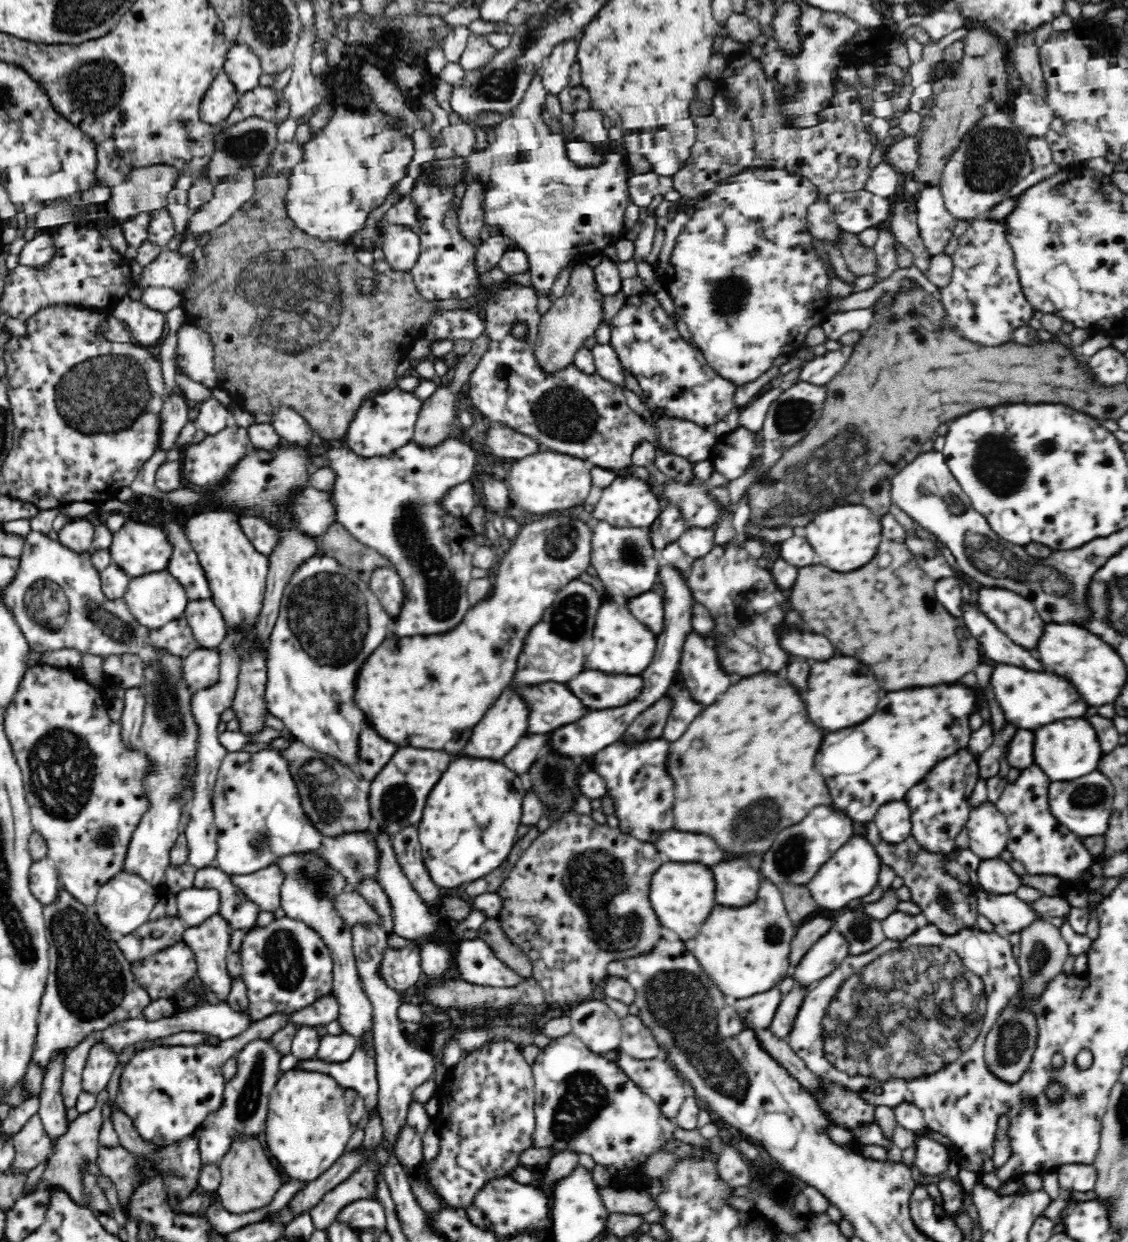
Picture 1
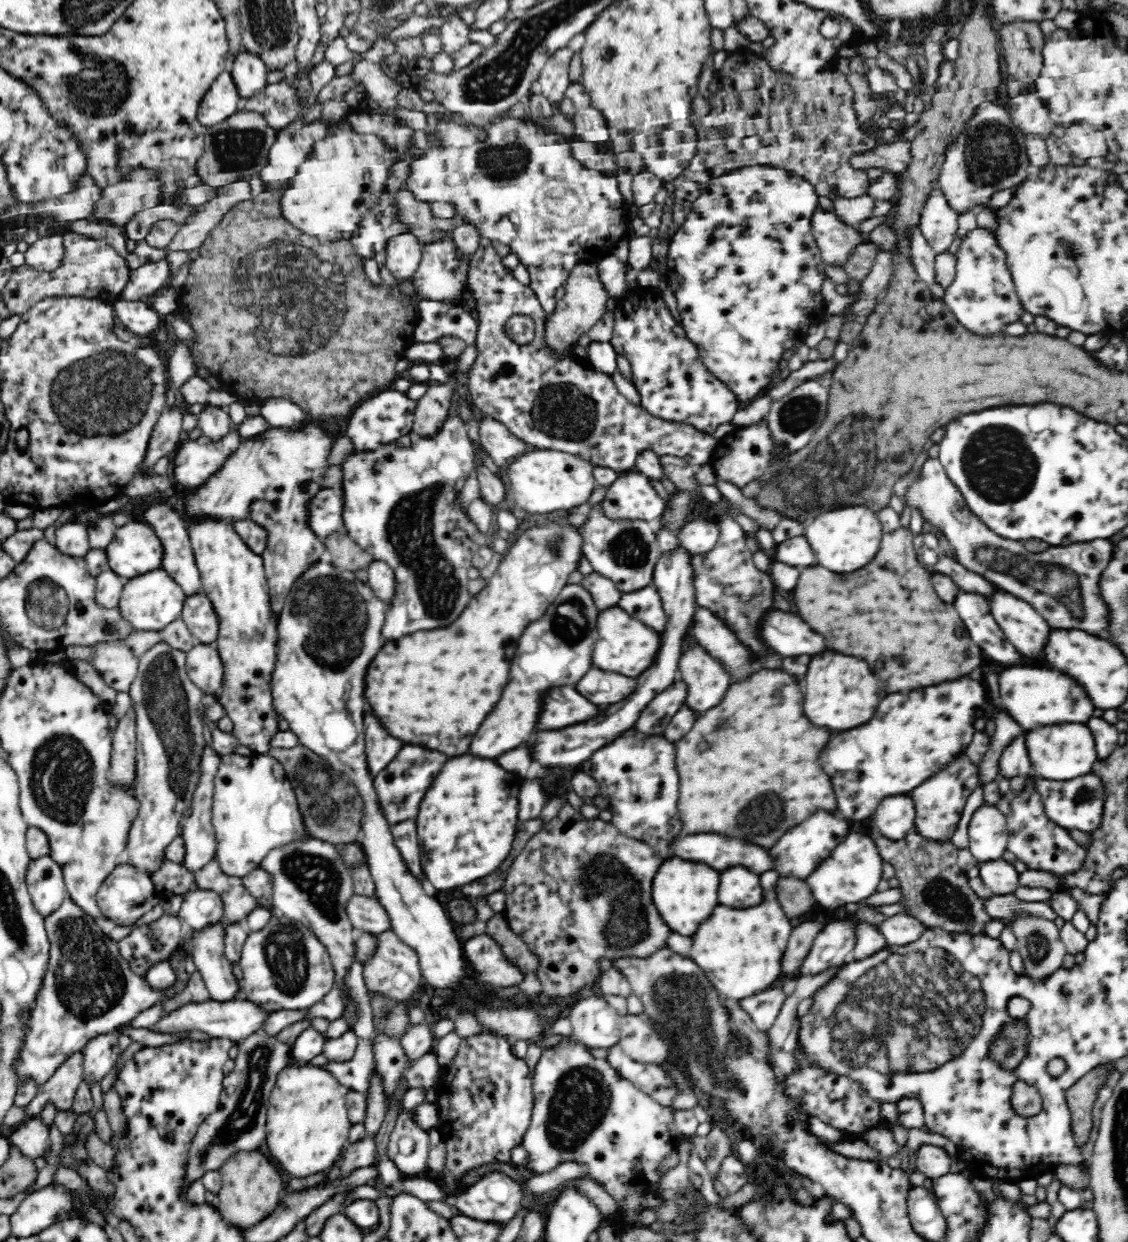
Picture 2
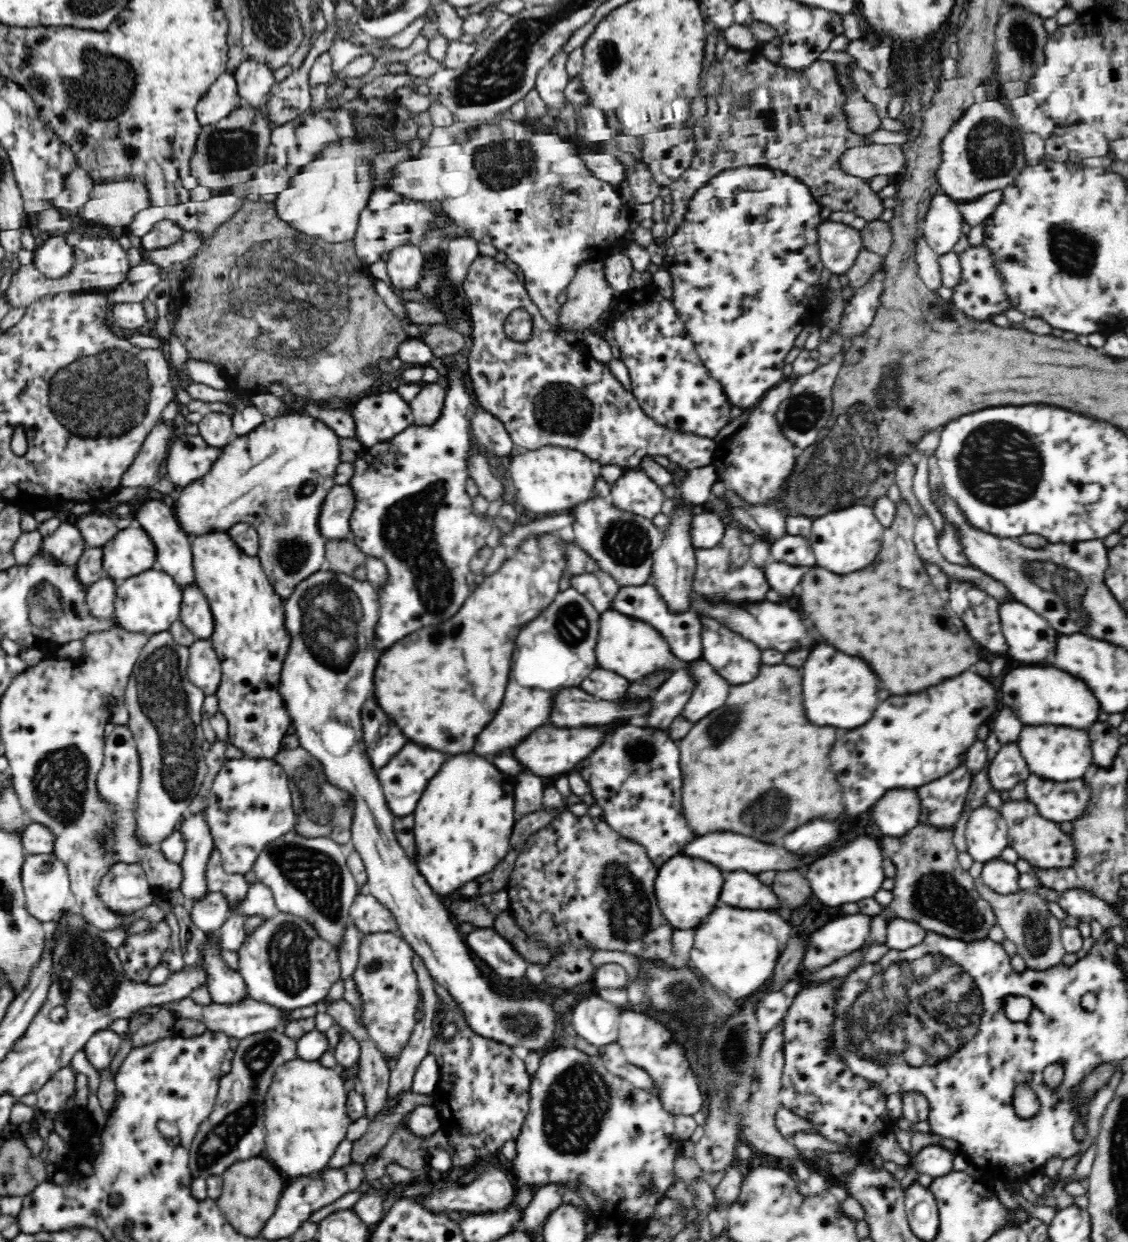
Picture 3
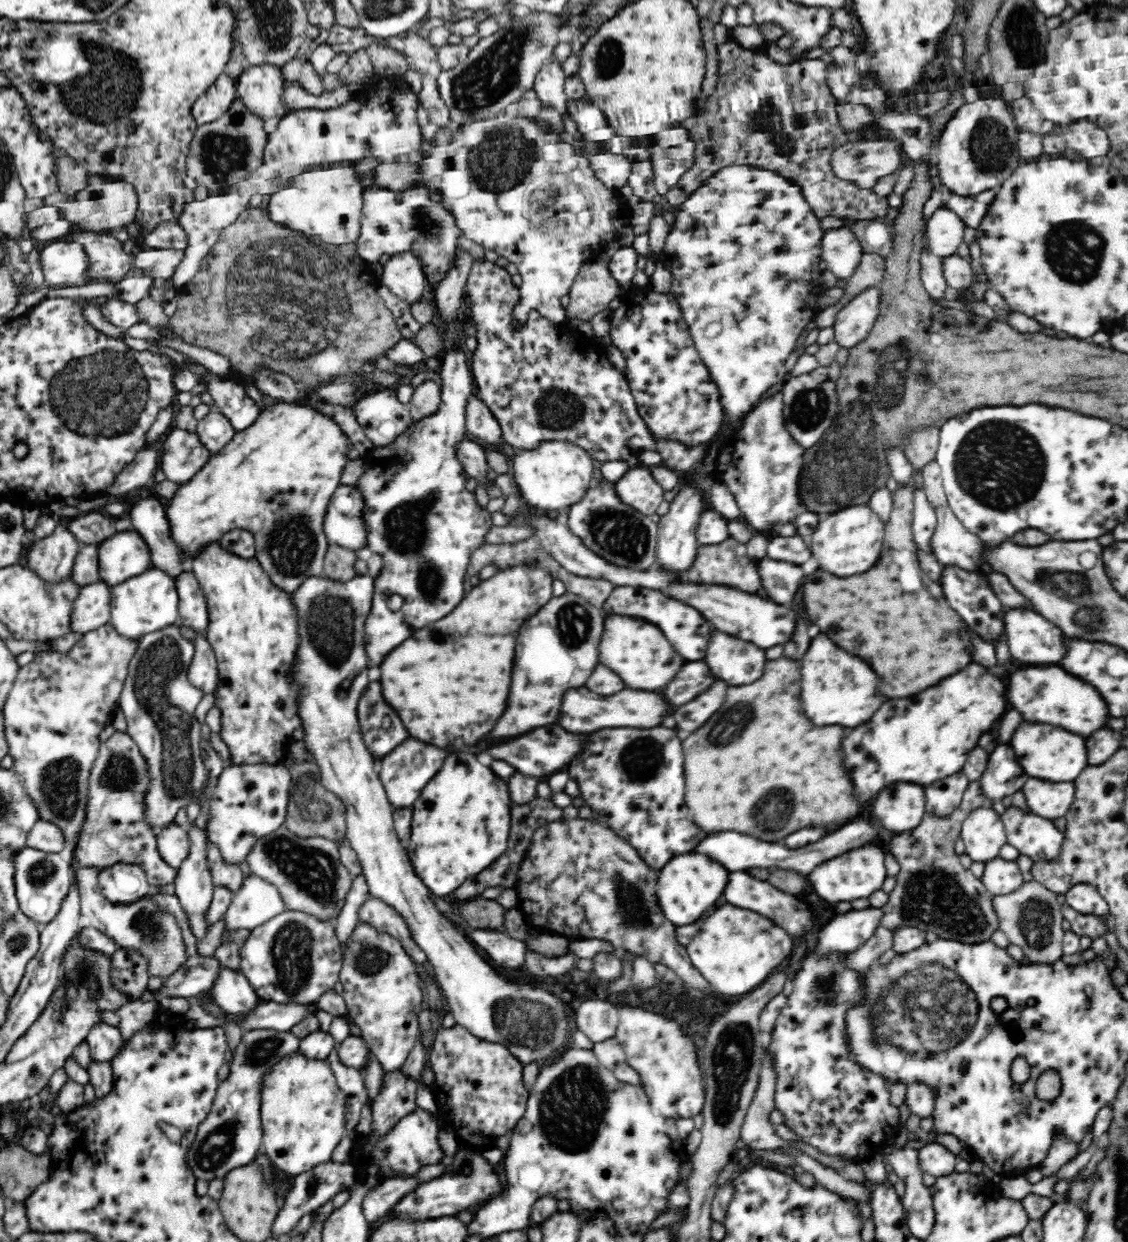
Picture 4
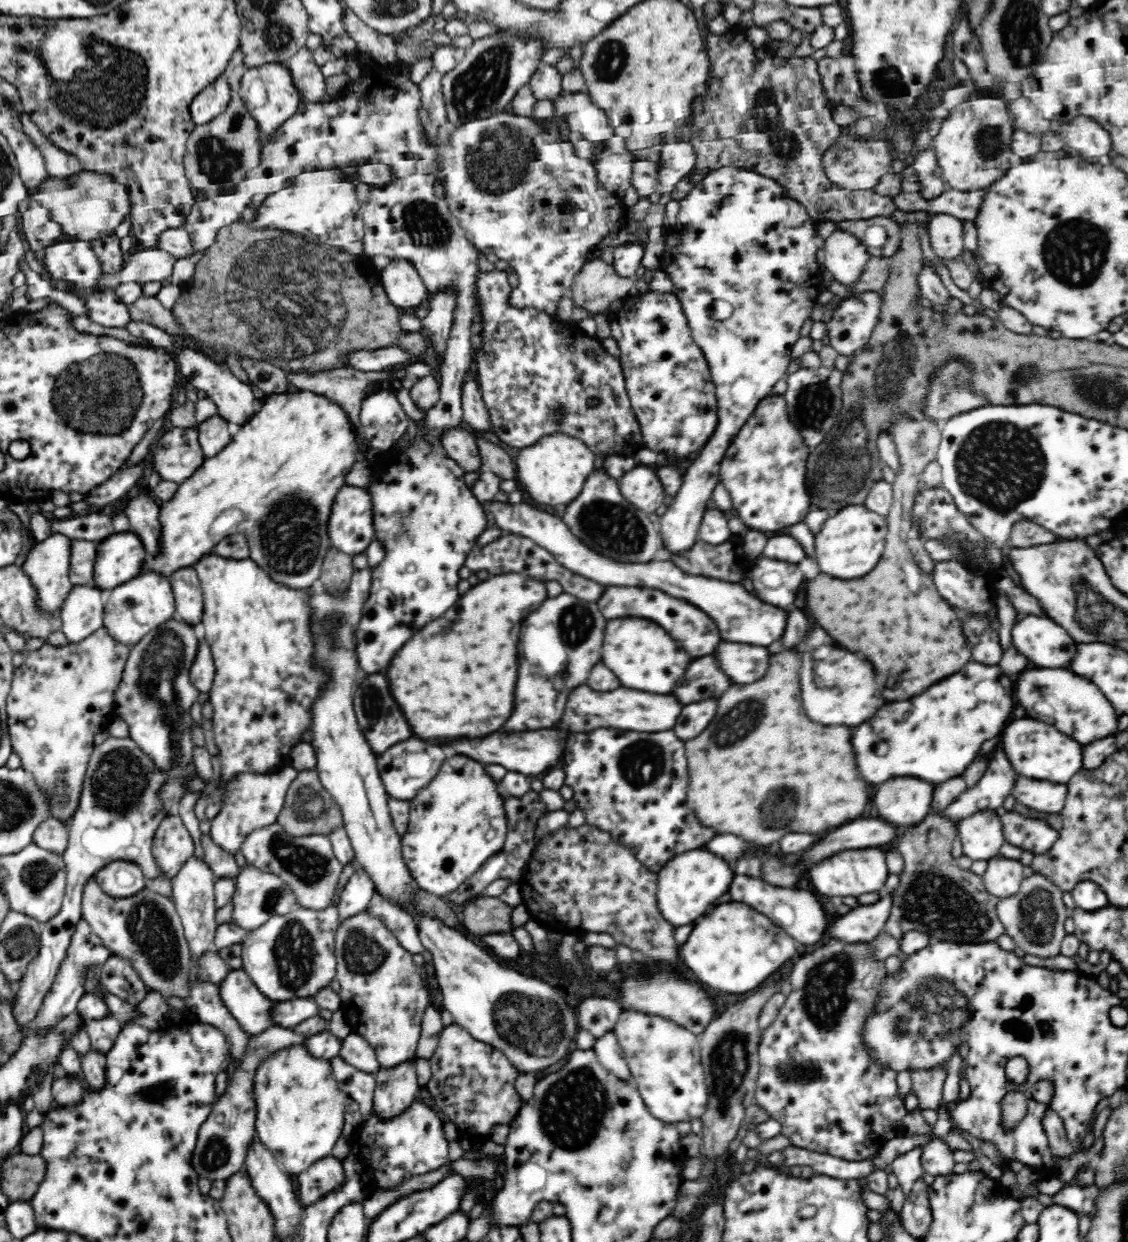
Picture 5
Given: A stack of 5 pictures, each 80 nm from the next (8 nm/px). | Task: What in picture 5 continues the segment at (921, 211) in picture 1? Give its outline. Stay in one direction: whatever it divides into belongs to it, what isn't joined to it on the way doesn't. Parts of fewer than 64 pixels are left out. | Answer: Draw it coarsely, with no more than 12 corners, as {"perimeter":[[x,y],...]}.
{"perimeter":[[933,215],[930,246],[941,260],[964,251],[962,221]]}

